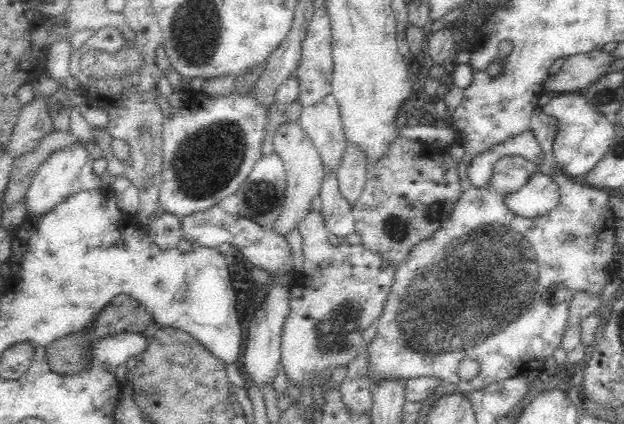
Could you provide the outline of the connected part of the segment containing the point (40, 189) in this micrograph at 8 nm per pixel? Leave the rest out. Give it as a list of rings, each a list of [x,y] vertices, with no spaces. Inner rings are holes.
[[[76,141],[61,147],[51,153],[44,160],[44,163],[40,164],[36,175],[34,175],[34,179],[25,194],[28,215],[34,217],[36,214],[47,212],[73,193],[108,188],[108,181],[102,181],[103,176],[96,175],[94,159],[90,157],[90,151],[82,143]]]

